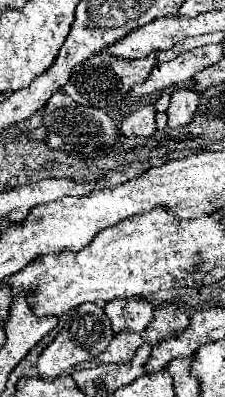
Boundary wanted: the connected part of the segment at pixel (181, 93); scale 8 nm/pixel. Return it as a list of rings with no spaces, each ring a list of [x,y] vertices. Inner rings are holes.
[[[179,89],[171,95],[171,105],[167,109],[167,127],[175,129],[181,125],[189,125],[195,119],[195,111],[199,107],[199,95],[189,89]]]

